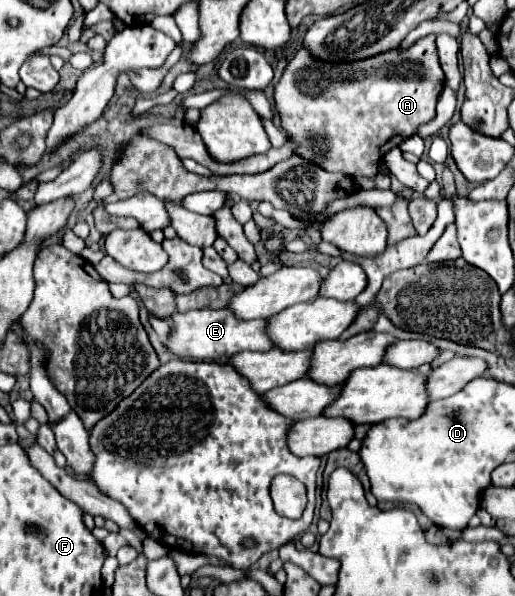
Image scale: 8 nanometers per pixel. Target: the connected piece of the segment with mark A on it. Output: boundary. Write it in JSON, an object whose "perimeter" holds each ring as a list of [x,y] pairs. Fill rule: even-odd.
{"perimeter":[[[429,34],[425,38],[419,38],[415,44],[411,44],[409,48],[405,50],[387,50],[387,52],[381,52],[377,56],[371,56],[371,58],[365,58],[365,60],[357,60],[357,62],[325,62],[325,60],[317,60],[311,56],[311,52],[303,46],[299,48],[299,52],[293,56],[293,60],[287,64],[287,68],[283,70],[283,76],[279,78],[279,82],[275,84],[275,92],[273,92],[273,102],[275,102],[275,112],[279,114],[281,118],[281,128],[287,132],[287,136],[297,144],[297,148],[293,150],[297,156],[305,158],[307,162],[313,162],[317,164],[319,168],[327,170],[327,172],[341,172],[341,174],[347,174],[347,176],[373,176],[377,174],[377,162],[385,156],[385,144],[391,140],[391,144],[399,146],[405,138],[413,136],[415,130],[433,120],[435,118],[435,104],[437,104],[437,98],[441,94],[445,86],[445,74],[441,70],[441,64],[439,64],[439,56],[437,56],[437,46],[435,46],[435,34]],[[323,80],[335,80],[331,84],[323,84]]]}

